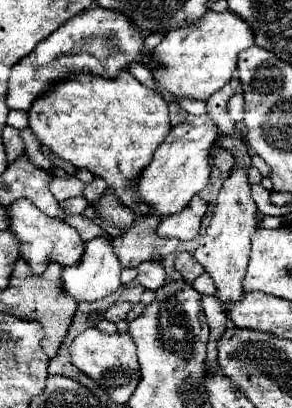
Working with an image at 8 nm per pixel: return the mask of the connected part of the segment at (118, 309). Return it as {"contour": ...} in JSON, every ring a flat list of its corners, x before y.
{"contour":[[115,303,115,305,111,305,105,311,105,319,113,321,113,323,119,323,119,321,123,321,127,317,127,313,131,311,131,307,133,307,131,303]]}

